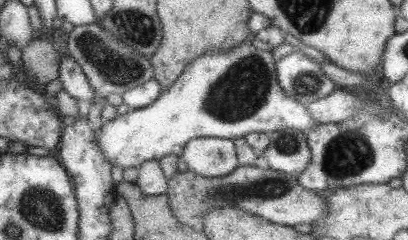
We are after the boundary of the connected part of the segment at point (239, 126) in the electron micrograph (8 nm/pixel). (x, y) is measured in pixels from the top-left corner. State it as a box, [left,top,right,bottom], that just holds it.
[96,39,320,168]

